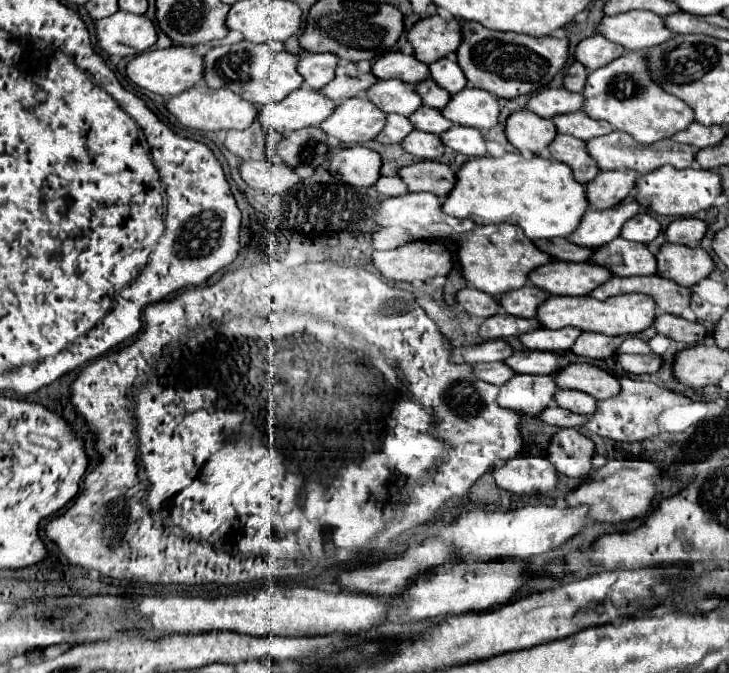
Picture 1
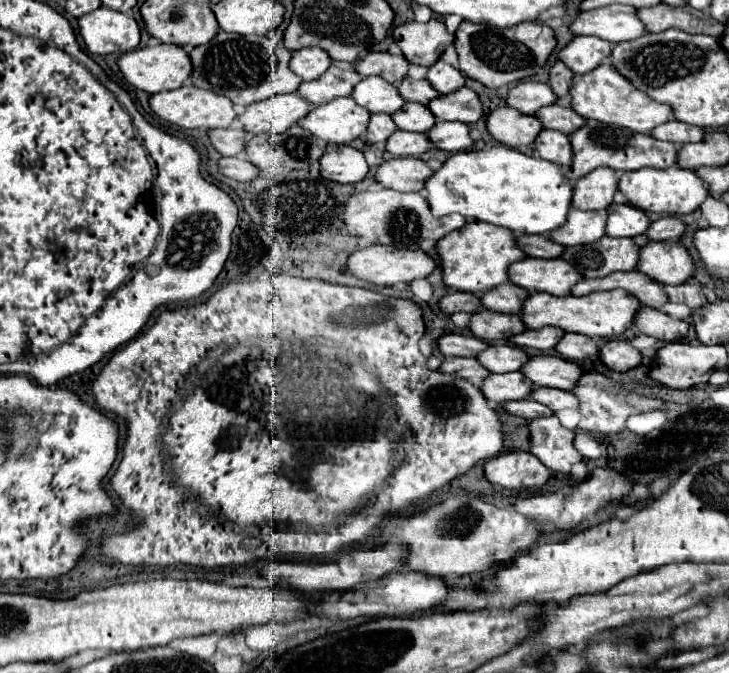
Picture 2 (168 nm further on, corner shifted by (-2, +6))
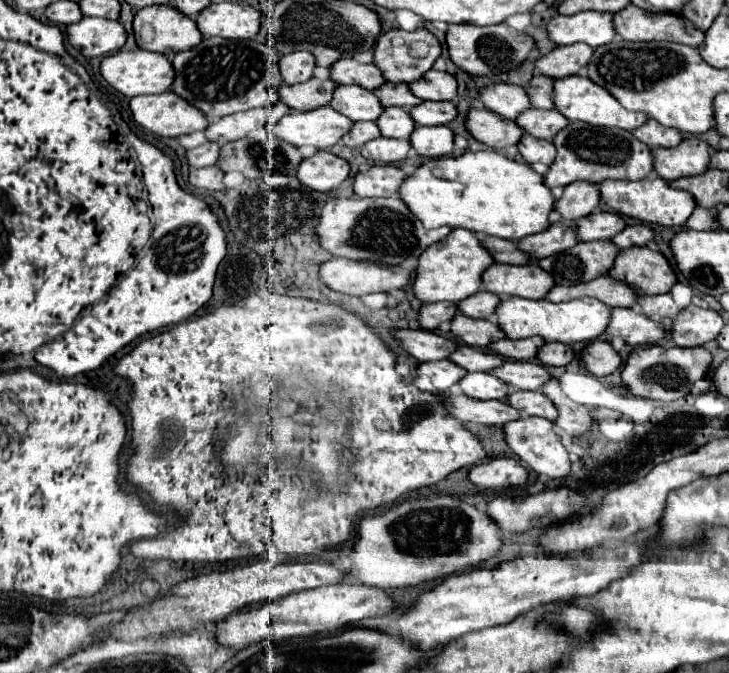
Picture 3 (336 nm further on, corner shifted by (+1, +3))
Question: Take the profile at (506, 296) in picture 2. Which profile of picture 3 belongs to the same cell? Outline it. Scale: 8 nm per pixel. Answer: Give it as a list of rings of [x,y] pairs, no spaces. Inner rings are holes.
[[[478,291],[476,295],[458,303],[458,313],[472,319],[490,319],[494,315],[500,299],[488,291]]]

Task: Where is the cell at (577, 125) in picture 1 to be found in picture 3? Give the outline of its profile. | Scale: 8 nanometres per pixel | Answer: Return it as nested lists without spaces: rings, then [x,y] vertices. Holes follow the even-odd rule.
[[[532,107],[520,113],[514,121],[516,125],[522,125],[520,129],[526,131],[528,135],[536,139],[548,139],[548,141],[568,123],[568,119],[562,117],[556,109],[544,111],[544,109],[532,109]]]

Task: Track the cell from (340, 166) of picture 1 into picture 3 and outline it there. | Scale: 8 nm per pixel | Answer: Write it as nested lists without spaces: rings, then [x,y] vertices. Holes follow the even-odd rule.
[[[318,151],[314,157],[304,159],[296,171],[296,179],[312,191],[332,191],[350,173],[350,165],[326,151]]]

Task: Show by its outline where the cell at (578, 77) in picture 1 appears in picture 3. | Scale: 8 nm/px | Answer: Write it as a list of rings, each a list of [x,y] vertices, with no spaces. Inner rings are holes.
[[[534,75],[528,85],[526,85],[526,93],[530,97],[530,105],[536,109],[554,109],[552,103],[552,79],[546,75]]]

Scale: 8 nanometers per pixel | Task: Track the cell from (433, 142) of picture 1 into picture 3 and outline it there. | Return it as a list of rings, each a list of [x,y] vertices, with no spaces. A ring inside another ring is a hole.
[[[378,137],[378,139],[362,145],[360,155],[364,159],[372,159],[372,161],[380,161],[380,163],[396,163],[396,161],[406,159],[408,151],[410,151],[410,143],[406,139]]]

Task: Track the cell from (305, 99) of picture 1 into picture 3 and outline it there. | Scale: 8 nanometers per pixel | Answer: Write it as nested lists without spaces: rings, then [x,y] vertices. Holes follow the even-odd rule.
[[[276,101],[270,107],[260,107],[260,109],[250,109],[244,113],[232,113],[228,117],[222,117],[220,121],[214,121],[206,127],[206,139],[218,145],[224,145],[228,141],[238,141],[244,139],[250,131],[264,127],[268,117],[274,121],[280,121],[280,117],[284,117],[286,113],[290,113],[290,109]]]

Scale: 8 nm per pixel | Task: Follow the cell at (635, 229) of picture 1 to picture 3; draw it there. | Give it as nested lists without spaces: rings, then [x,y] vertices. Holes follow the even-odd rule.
[[[598,211],[588,217],[582,217],[580,221],[572,223],[576,229],[578,241],[598,241],[598,239],[612,239],[616,233],[620,233],[626,223],[620,215]]]

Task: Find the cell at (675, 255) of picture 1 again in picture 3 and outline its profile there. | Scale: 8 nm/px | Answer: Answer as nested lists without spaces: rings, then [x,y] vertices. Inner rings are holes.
[[[630,247],[620,251],[608,275],[632,285],[636,295],[662,295],[676,283],[676,273],[666,257],[650,247]]]

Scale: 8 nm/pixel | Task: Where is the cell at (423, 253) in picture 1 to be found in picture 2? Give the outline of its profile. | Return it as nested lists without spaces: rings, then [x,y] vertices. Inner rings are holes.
[[[369,246],[369,248],[359,248],[353,252],[347,260],[347,268],[353,276],[363,278],[367,282],[373,282],[377,286],[393,286],[399,282],[413,282],[417,278],[427,278],[435,270],[435,260],[419,250],[399,250],[395,246]]]

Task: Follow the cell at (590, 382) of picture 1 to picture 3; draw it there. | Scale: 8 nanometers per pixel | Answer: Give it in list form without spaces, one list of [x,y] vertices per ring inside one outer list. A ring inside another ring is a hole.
[[[506,361],[500,369],[492,369],[488,373],[500,377],[500,381],[506,381],[512,387],[528,391],[541,390],[550,379],[548,371],[538,361]]]

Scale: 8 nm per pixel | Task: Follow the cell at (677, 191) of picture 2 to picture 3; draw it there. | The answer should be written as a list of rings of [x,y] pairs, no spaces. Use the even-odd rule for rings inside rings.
[[[644,177],[640,181],[618,181],[618,179],[608,179],[598,185],[600,197],[606,207],[610,207],[614,213],[638,219],[642,223],[652,223],[652,225],[662,225],[662,227],[680,227],[688,221],[692,215],[696,201],[690,193],[686,191],[676,191],[668,185],[668,181],[662,181],[660,177]]]

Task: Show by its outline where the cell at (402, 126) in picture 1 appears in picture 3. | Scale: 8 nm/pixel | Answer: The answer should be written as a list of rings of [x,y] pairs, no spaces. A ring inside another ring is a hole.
[[[364,121],[364,123],[354,123],[352,129],[344,135],[344,145],[352,149],[360,149],[366,141],[372,141],[380,137],[380,129],[374,121]]]

